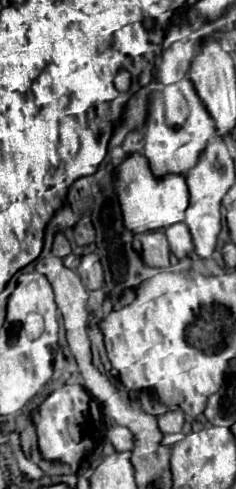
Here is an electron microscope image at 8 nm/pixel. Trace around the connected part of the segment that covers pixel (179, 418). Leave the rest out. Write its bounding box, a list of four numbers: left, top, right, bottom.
[158,411,184,433]

